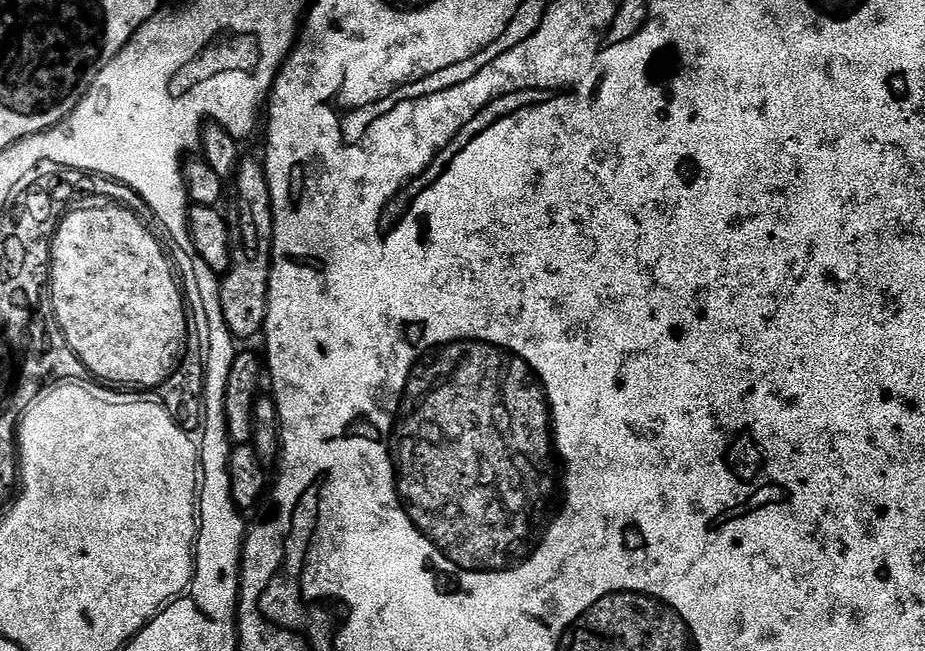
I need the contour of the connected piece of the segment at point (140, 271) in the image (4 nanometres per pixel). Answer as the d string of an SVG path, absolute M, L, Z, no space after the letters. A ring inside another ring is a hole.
M104 202L101 205L101 208L73 207L71 210L66 211L60 219L56 232L52 236L50 289L52 308L57 318L57 326L61 328L66 342L76 352L77 358L84 363L89 373L97 381L107 382L112 386L131 386L136 390L156 390L161 385L168 383L172 373L179 367L184 355L184 349L187 346L189 326L188 313L185 307L185 293L182 291L181 285L178 283L177 273L170 263L169 253L164 253L165 245L153 236L147 224L141 222L135 212L130 211L128 208L122 208L119 204Z

